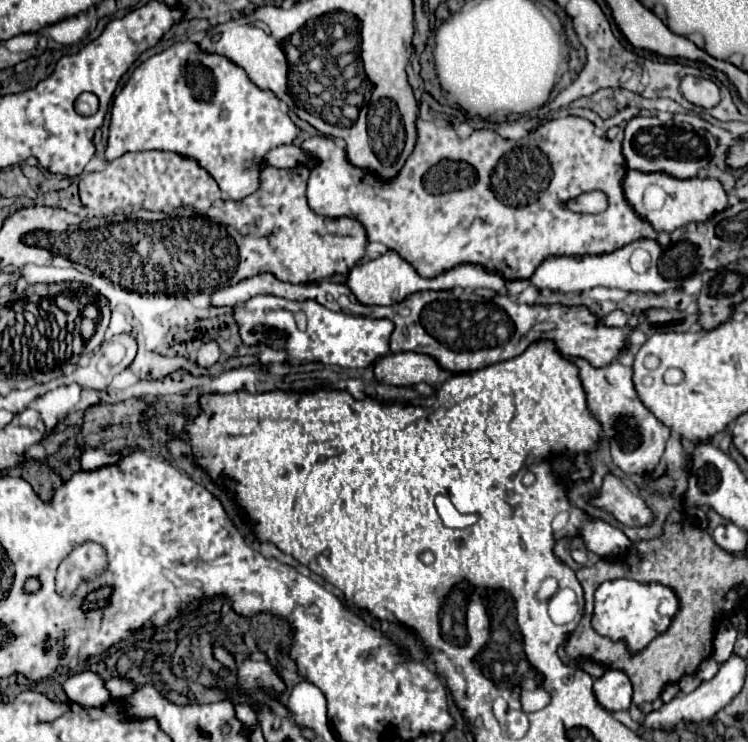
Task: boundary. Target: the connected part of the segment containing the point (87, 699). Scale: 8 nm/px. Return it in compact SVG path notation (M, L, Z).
M95 672L75 674L63 684L63 688L65 688L69 700L73 700L81 706L101 706L111 698L105 688L103 678Z

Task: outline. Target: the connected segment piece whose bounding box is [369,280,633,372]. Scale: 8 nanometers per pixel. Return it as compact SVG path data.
M509 280L505 288L505 294L497 294L489 300L467 292L465 298L459 298L455 290L425 290L409 296L409 300L401 304L371 306L369 316L385 316L395 324L391 352L427 354L447 372L471 372L515 358L541 338L551 338L557 350L567 358L585 358L591 366L609 366L625 348L627 336L633 330L629 324L623 328L601 324L601 318L589 312L587 306L519 304L513 296L525 288L525 280Z

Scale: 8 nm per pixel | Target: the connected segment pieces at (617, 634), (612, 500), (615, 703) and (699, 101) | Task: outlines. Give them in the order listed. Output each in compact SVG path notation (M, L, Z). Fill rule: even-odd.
M635 580L603 582L595 590L593 630L613 642L623 642L631 654L641 652L647 644L669 628L671 618L679 610L677 596L663 584L641 584Z
M607 474L599 496L593 500L595 506L613 512L613 516L625 526L649 526L653 512L639 494L633 494L617 476Z
M605 670L605 674L593 682L593 692L595 692L597 702L609 712L629 710L631 706L633 688L625 672Z
M685 76L681 80L681 92L683 96L701 108L713 108L715 104L719 104L721 96L719 96L719 88L715 82L705 80L705 78L697 78L697 76Z

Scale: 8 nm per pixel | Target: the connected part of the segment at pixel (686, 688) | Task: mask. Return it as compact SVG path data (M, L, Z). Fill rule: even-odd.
M685 675L678 683L680 691L683 693L690 693L695 690L700 684L701 679L696 675Z

